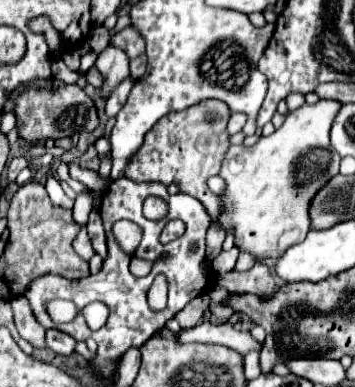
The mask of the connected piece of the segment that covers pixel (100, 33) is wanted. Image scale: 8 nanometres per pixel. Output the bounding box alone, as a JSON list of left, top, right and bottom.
[88,26,110,54]

